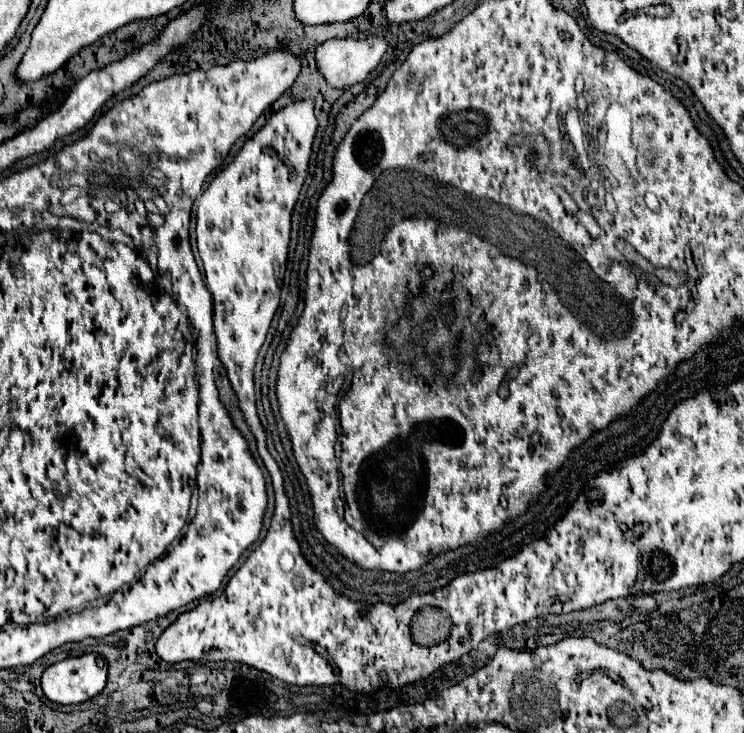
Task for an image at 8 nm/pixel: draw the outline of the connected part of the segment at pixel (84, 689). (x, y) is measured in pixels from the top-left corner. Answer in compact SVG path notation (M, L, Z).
M99 654L73 656L49 666L41 676L41 688L51 702L81 704L107 684L107 660Z

